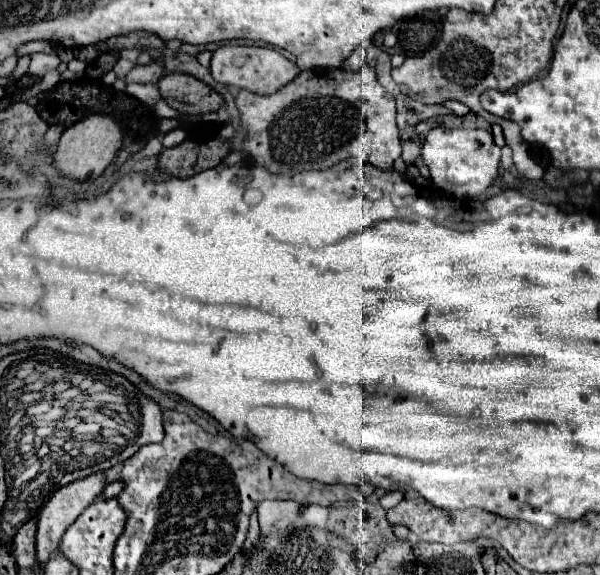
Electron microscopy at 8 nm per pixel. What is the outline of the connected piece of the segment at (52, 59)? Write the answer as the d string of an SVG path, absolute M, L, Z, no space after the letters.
M45 52L33 54L31 66L29 66L29 70L27 70L27 76L41 80L47 72L55 70L57 66L59 66L59 56L57 56L57 54L45 54Z

